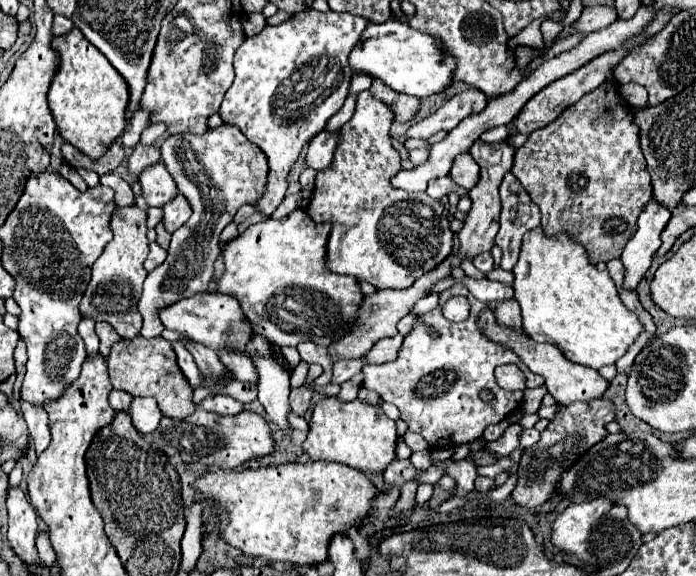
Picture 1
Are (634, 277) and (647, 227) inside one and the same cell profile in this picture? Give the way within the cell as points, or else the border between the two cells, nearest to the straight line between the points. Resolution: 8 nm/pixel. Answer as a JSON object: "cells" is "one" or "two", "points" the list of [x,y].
{"cells":"one","points":[[641,252]]}

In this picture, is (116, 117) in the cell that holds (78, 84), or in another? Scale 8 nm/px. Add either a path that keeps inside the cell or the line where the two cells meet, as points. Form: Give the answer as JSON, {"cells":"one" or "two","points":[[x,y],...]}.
{"cells":"one","points":[[88,82],[114,109]]}

